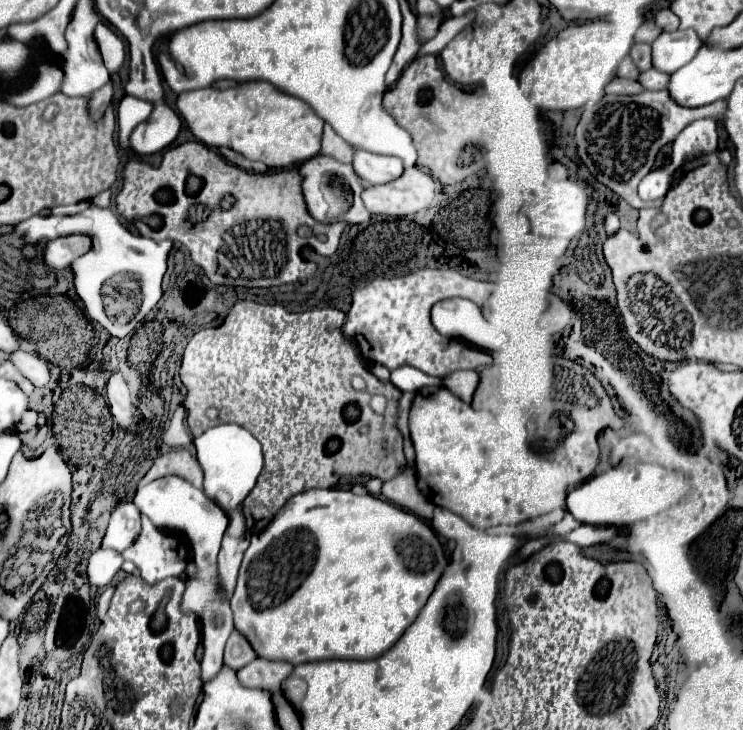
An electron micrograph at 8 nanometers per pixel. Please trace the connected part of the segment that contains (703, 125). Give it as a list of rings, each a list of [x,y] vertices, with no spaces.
[[[700,118],[690,126],[686,126],[674,140],[672,162],[676,166],[682,166],[684,160],[710,154],[716,150],[716,146],[718,146],[716,122],[712,118]]]

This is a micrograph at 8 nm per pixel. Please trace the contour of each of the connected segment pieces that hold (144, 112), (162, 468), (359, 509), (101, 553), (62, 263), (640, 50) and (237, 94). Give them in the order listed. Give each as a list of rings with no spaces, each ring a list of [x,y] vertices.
[[[126,95],[124,100],[120,102],[120,124],[118,124],[118,142],[120,148],[124,152],[130,152],[130,134],[132,130],[140,124],[148,120],[153,110],[150,102],[138,99],[131,95]]]
[[[178,448],[178,450],[170,450],[162,456],[158,456],[152,464],[152,468],[148,470],[148,474],[140,480],[140,484],[148,484],[156,478],[162,478],[162,476],[180,476],[184,480],[188,480],[192,486],[196,488],[202,488],[202,470],[196,462],[196,458],[184,450],[184,448]]]
[[[336,488],[306,490],[306,492],[300,492],[300,494],[292,496],[282,506],[282,510],[278,510],[274,520],[260,534],[252,536],[252,542],[250,542],[246,554],[244,554],[240,574],[238,574],[238,582],[236,582],[232,600],[230,600],[232,612],[234,612],[234,630],[246,634],[246,638],[248,638],[250,646],[254,646],[254,652],[256,652],[258,658],[290,662],[292,666],[298,666],[298,664],[304,664],[304,662],[334,660],[334,658],[372,660],[372,658],[382,656],[390,646],[394,646],[394,642],[404,634],[404,630],[416,620],[418,612],[422,610],[422,606],[430,598],[430,592],[434,590],[444,566],[446,566],[446,556],[444,556],[444,550],[440,546],[438,536],[418,516],[414,516],[414,514],[410,514],[410,512],[406,512],[406,510],[402,510],[402,508],[398,508],[398,506],[386,502],[386,500],[374,498],[370,494],[358,496],[350,490],[336,490]]]
[[[96,550],[88,558],[88,582],[96,588],[104,588],[110,584],[114,574],[122,566],[122,556],[116,550]]]
[[[64,236],[56,240],[48,240],[44,248],[44,264],[50,270],[62,270],[70,266],[78,256],[90,250],[92,242],[88,236]]]
[[[636,44],[636,46],[632,46],[630,56],[632,56],[632,60],[634,60],[634,64],[638,66],[640,72],[652,68],[652,58],[650,58],[650,46],[648,44]]]
[[[244,82],[238,88],[228,88],[219,90],[209,87],[206,92],[188,91],[183,92],[176,100],[176,108],[180,110],[182,118],[186,120],[190,132],[208,148],[222,148],[230,146],[234,152],[242,154],[244,158],[264,162],[268,168],[288,168],[302,164],[304,160],[316,156],[320,152],[320,142],[322,142],[322,128],[324,120],[314,114],[314,110],[298,100],[296,96],[290,96],[268,82]]]

